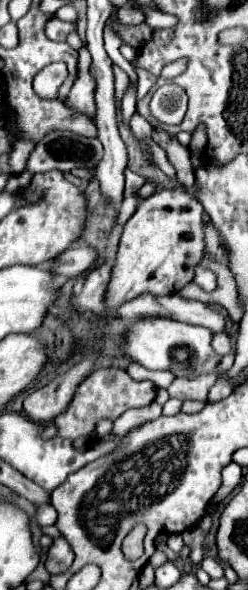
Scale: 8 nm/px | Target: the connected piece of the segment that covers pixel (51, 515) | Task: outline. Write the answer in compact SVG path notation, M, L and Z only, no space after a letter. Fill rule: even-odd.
M45 504L38 507L35 518L40 526L51 526L57 520L57 512L51 504Z

